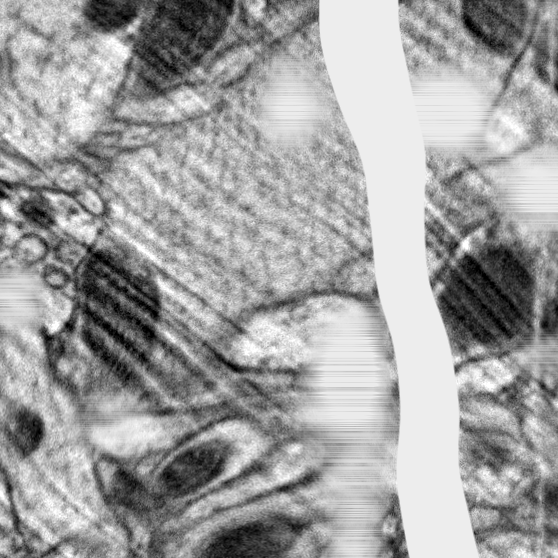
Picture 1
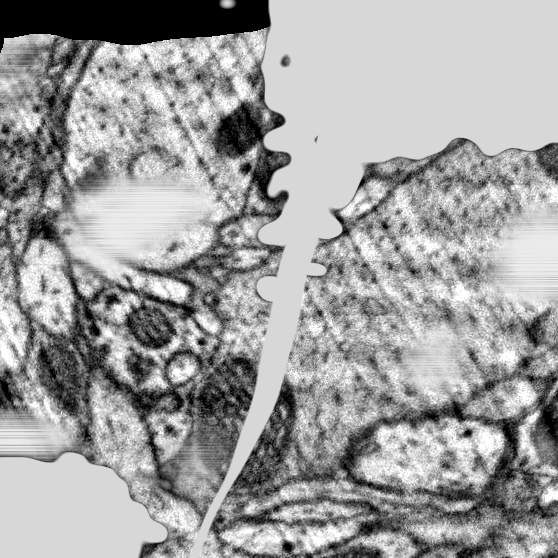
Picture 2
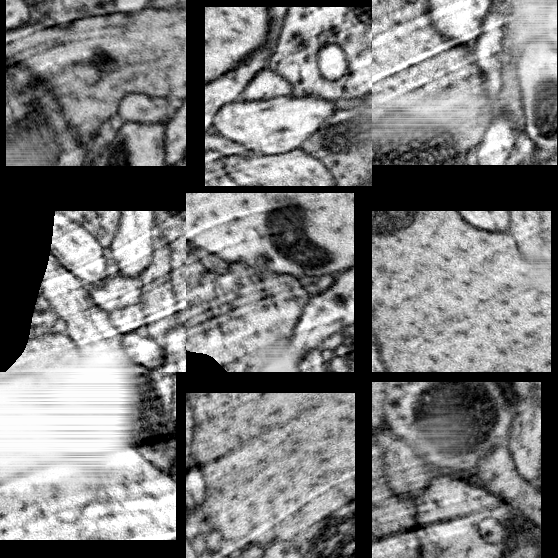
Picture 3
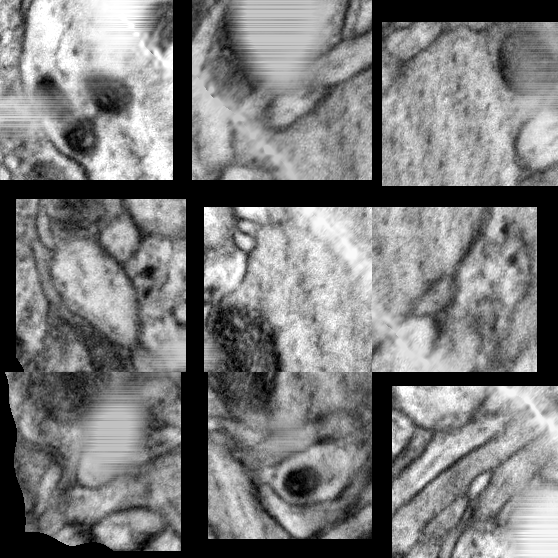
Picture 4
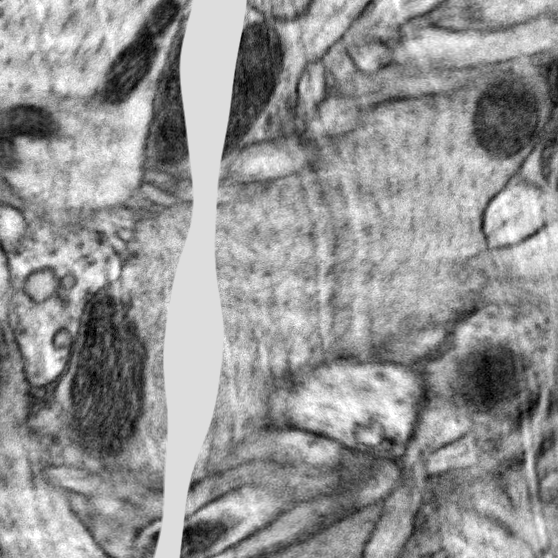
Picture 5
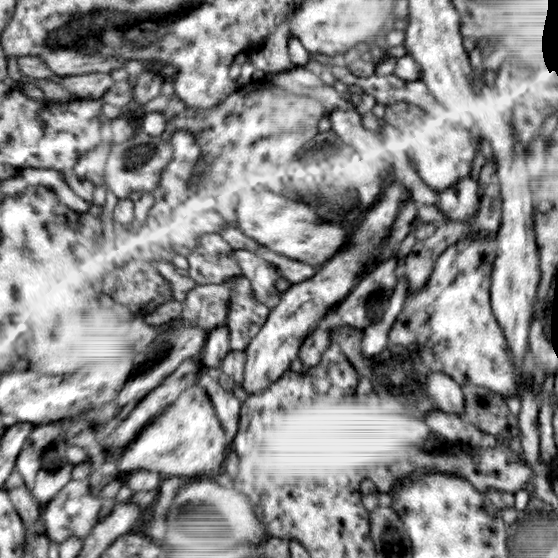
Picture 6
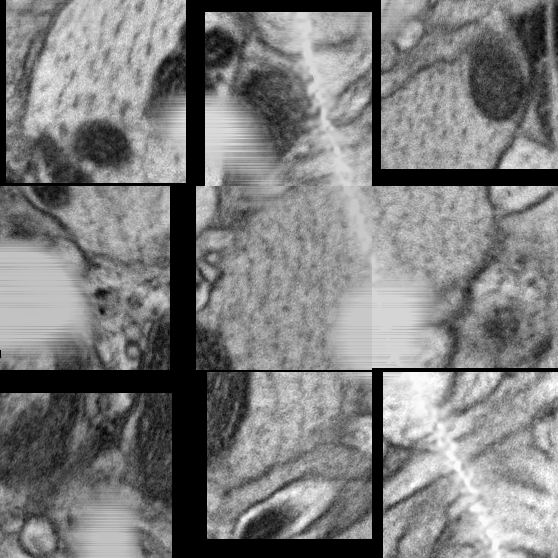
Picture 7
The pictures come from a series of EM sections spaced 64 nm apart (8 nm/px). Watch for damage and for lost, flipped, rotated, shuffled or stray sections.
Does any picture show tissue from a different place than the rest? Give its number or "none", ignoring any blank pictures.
6

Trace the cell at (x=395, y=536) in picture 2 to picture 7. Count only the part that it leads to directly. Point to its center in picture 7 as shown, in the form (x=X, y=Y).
(x=288, y=513)

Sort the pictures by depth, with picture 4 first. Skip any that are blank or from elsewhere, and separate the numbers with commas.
4, 7, 5, 3, 1, 2

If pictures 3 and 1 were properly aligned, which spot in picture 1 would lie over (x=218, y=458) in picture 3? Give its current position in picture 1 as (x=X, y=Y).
(x=189, y=148)

